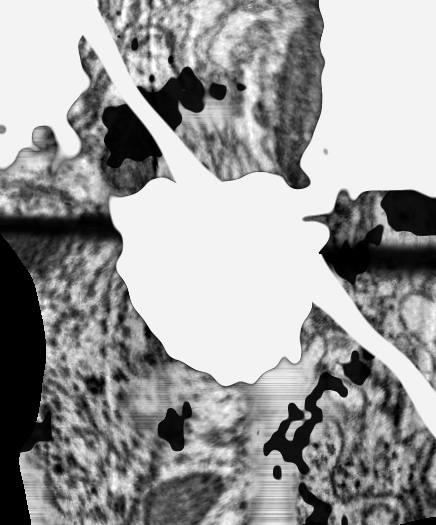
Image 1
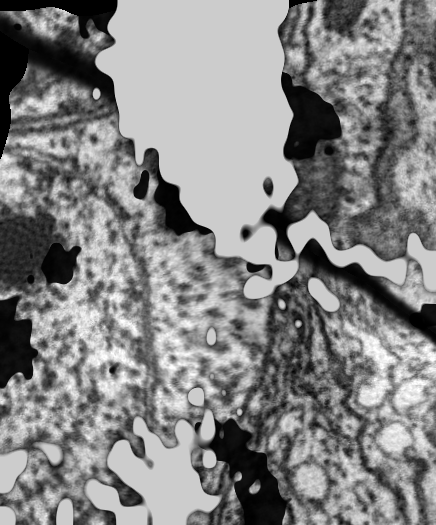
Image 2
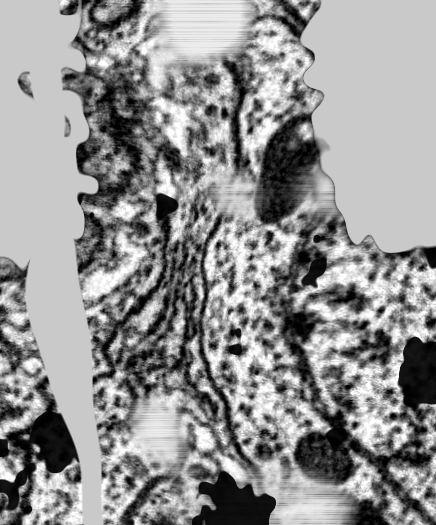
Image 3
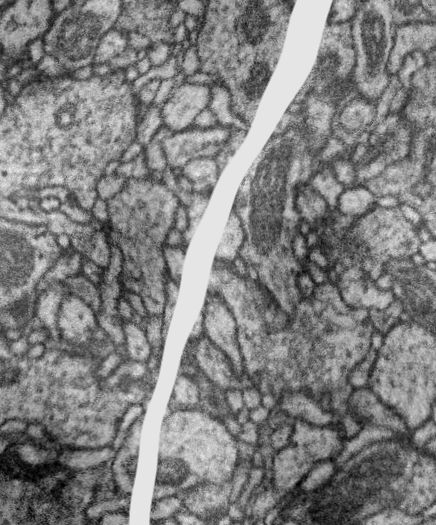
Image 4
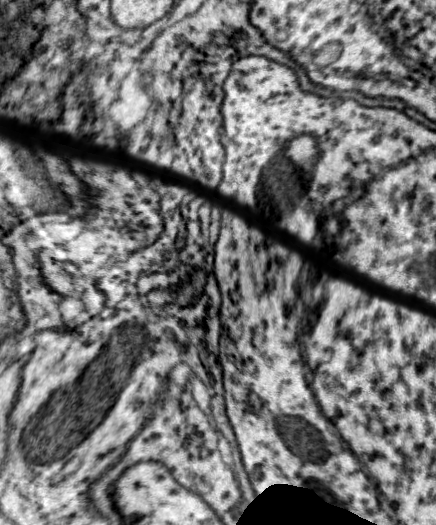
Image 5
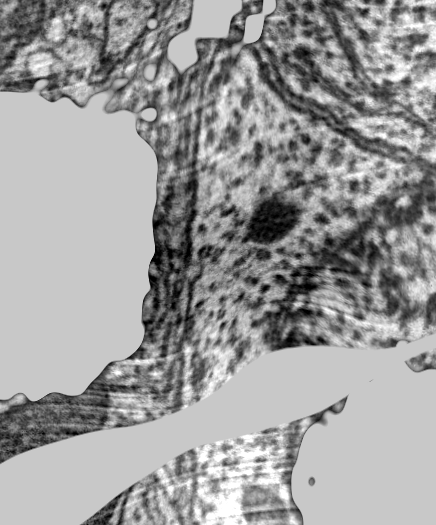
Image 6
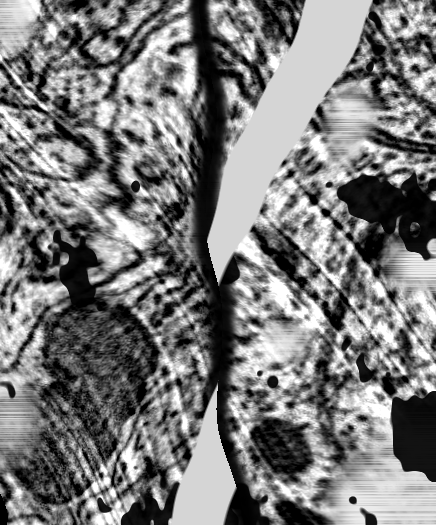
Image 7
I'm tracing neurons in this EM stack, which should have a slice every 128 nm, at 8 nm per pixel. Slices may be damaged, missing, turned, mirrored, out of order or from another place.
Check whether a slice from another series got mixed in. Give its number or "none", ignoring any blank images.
4

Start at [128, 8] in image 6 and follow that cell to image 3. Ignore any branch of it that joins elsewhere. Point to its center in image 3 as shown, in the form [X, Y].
[112, 8]

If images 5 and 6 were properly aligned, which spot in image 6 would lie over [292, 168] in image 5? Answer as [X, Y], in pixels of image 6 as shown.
[287, 197]

